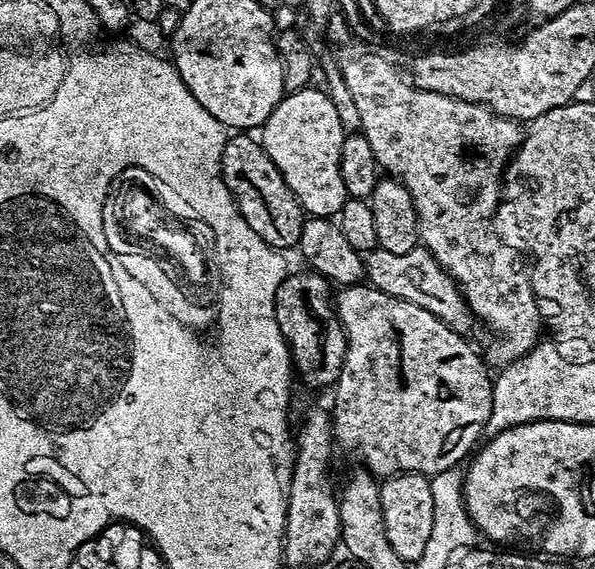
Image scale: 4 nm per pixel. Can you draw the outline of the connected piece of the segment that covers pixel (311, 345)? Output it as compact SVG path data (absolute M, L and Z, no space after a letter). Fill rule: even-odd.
M313 271L291 272L276 287L272 312L278 332L286 338L292 364L306 385L333 386L337 382L344 355L346 333L338 322L338 310L332 300L332 285ZM331 289L331 293L330 293Z

